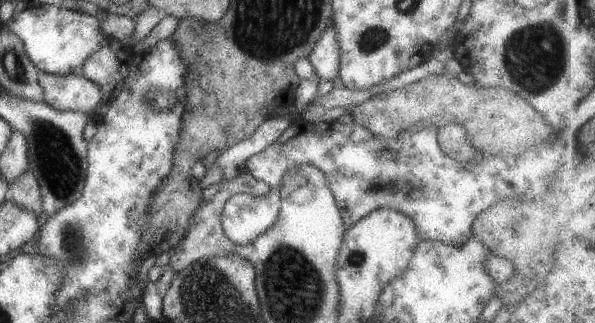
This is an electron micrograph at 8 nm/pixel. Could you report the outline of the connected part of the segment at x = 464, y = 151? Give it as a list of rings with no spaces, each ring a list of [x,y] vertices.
[[[447,123],[436,129],[436,141],[439,148],[452,159],[460,163],[467,162],[475,156],[469,144],[464,128],[457,123]]]

